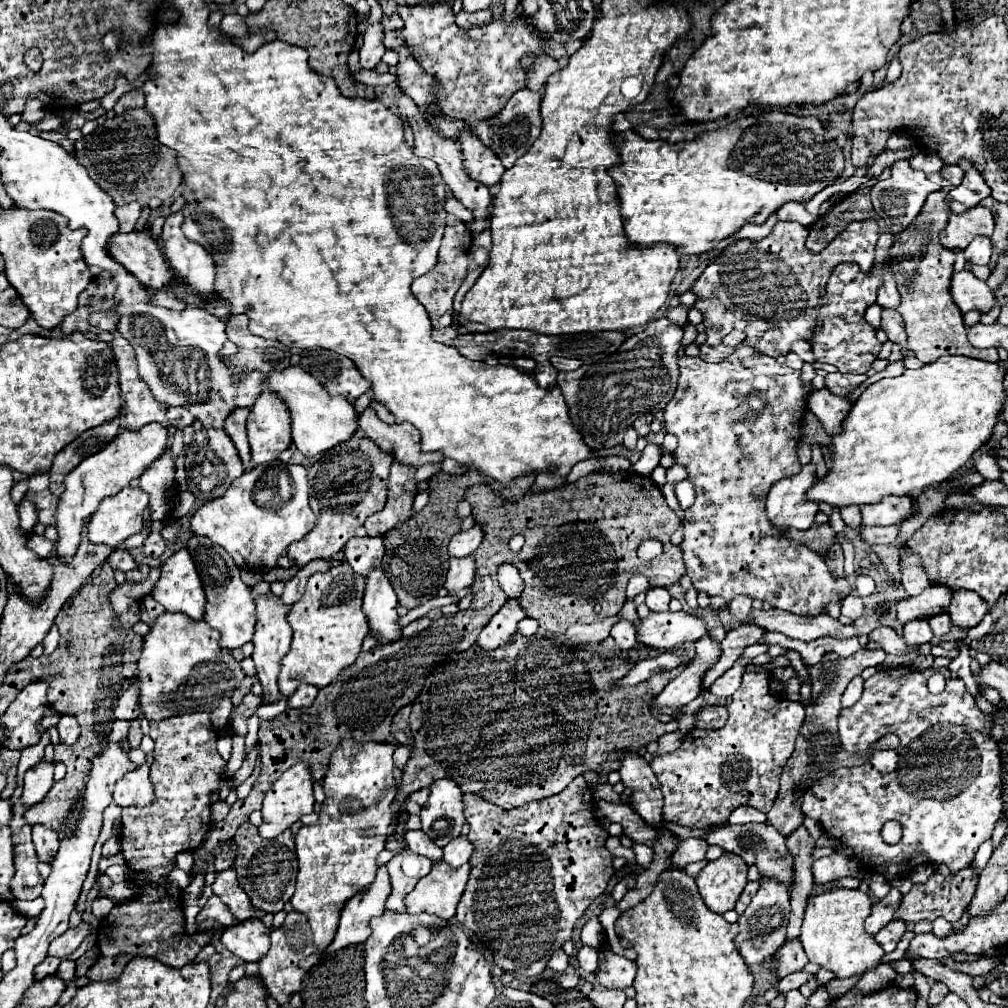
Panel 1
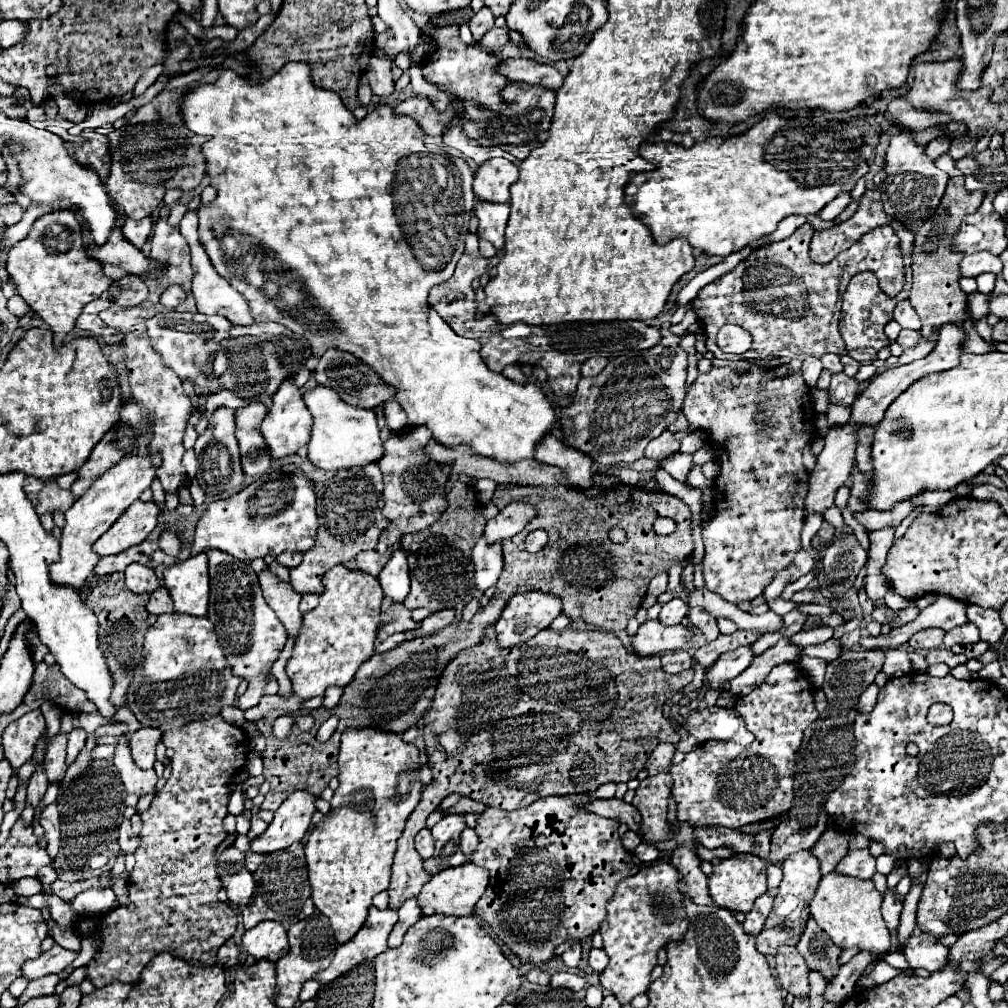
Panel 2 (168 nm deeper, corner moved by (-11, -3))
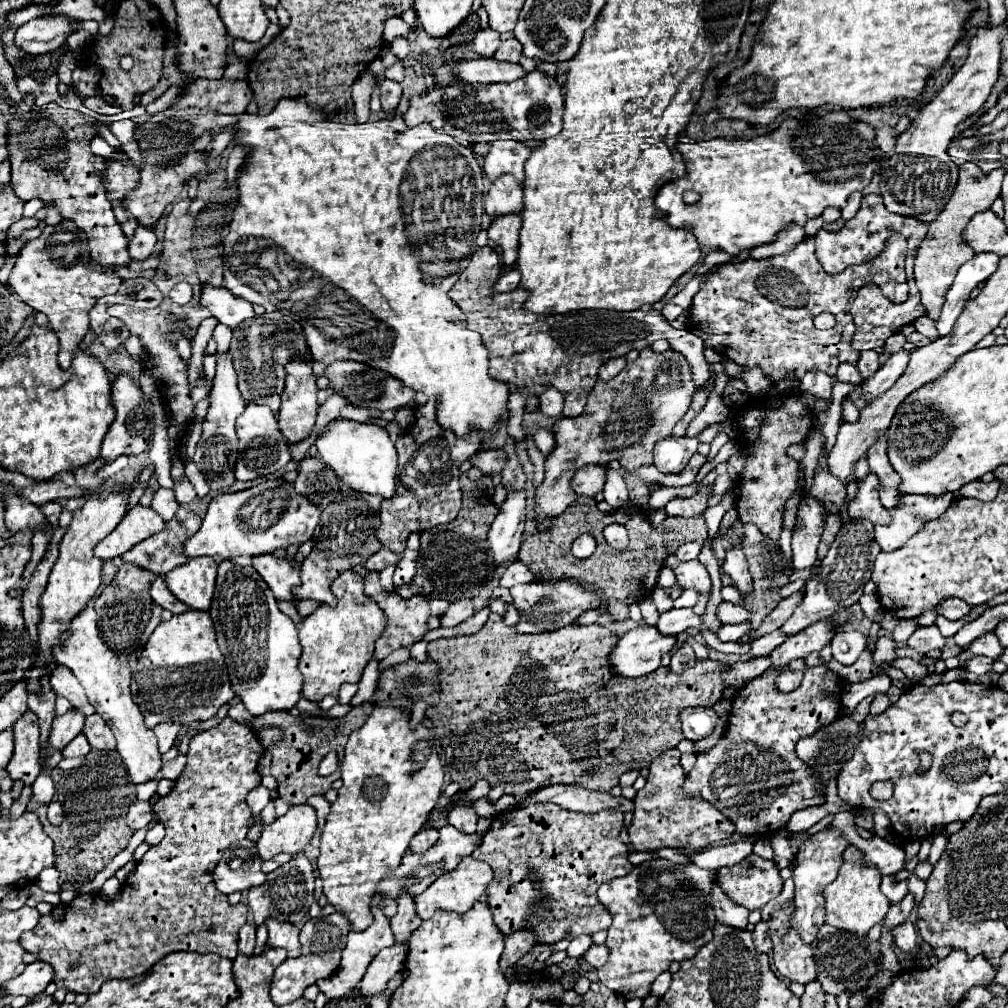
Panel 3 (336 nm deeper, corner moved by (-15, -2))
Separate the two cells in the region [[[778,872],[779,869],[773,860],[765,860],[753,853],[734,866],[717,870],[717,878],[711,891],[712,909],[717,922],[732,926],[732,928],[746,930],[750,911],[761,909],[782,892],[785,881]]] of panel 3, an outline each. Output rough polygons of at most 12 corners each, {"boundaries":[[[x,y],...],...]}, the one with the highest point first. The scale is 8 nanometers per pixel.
{"boundaries":[[[750,854],[715,883],[748,911],[781,892],[773,860]],[[714,883],[712,909],[717,922],[746,930],[748,911]]]}

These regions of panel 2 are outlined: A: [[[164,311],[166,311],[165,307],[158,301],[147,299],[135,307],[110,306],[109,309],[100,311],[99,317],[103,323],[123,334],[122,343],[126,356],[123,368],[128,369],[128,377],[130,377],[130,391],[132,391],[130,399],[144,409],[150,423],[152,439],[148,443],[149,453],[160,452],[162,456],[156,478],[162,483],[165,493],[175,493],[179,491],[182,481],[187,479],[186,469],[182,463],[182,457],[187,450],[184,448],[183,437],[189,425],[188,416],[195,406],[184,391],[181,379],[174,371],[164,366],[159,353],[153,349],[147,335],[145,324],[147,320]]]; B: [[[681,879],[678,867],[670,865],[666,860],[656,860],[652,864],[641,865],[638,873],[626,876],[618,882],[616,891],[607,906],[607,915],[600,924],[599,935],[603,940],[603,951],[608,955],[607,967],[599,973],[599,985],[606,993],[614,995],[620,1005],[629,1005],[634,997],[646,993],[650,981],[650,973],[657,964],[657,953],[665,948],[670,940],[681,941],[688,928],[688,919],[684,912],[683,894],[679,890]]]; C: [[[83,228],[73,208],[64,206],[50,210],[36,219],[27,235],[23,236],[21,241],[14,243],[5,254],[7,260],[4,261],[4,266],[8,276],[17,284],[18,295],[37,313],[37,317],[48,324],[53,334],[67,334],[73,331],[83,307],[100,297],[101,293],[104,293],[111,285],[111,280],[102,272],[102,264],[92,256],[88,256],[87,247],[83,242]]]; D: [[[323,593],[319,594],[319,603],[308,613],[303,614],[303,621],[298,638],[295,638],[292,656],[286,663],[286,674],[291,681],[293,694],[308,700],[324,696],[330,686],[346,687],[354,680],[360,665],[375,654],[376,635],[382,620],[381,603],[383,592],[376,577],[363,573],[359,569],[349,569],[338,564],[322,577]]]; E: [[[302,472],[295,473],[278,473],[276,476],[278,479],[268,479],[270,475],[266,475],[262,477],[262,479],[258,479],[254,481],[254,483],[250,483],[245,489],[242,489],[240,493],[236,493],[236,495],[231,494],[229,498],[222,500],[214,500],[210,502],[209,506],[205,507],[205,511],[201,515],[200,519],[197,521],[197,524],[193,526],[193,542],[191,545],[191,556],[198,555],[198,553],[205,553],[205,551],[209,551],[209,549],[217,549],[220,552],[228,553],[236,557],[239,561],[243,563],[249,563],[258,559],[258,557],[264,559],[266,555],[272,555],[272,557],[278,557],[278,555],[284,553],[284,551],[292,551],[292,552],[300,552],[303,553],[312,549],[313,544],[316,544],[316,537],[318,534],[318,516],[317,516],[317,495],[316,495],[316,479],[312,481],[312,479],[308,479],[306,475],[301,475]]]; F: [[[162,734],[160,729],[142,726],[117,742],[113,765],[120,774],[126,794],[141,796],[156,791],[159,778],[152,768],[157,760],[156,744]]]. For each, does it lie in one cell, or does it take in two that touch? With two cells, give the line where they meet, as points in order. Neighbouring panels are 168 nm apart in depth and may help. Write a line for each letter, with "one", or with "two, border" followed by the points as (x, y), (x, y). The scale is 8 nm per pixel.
A: one
B: one
C: one
D: one
E: one
F: two, border (128, 735), (128, 749), (131, 758), (143, 769), (151, 770)

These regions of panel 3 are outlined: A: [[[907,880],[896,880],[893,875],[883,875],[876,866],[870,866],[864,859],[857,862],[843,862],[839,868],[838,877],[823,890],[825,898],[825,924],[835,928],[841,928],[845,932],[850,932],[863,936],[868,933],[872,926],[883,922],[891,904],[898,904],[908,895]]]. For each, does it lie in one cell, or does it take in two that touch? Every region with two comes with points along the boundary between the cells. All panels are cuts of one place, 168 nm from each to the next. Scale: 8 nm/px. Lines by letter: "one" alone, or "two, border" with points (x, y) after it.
A: two, border (883, 875), (880, 880), (880, 891), (891, 903)

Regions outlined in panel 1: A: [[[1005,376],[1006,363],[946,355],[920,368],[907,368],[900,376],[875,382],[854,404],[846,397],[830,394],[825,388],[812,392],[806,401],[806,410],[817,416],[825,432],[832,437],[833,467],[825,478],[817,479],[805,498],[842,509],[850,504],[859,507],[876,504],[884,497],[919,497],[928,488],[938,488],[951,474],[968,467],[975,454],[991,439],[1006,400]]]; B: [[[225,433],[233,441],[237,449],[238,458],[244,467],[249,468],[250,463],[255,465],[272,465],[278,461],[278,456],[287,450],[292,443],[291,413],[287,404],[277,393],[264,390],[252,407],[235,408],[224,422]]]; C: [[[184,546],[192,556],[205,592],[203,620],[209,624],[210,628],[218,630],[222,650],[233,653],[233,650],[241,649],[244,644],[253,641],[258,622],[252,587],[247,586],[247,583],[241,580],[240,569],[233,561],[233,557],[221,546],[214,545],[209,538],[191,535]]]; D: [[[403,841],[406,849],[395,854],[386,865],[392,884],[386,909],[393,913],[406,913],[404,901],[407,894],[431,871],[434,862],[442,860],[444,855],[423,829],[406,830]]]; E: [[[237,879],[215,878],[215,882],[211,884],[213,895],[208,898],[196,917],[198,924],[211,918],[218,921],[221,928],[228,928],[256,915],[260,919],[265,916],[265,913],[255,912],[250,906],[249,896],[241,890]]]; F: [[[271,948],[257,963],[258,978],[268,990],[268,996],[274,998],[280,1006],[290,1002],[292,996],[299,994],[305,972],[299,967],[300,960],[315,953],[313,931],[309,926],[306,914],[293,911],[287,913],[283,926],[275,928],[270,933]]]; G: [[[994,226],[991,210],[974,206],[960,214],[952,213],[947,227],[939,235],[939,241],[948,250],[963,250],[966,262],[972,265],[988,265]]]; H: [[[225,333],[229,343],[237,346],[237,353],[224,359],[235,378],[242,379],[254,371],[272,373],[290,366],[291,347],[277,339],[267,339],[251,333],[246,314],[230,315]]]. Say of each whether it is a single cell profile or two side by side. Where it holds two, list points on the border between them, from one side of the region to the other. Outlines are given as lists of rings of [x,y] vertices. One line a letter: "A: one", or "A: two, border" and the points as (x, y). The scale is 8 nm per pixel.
A: two, border (852, 404), (848, 414), (841, 423), (841, 430), (831, 436)
B: two, border (250, 407), (245, 421), (245, 431), (252, 461)
C: one
D: two, border (406, 849), (424, 855), (433, 863)
E: two, border (213, 895), (215, 894), (239, 921)
F: one
G: two, border (990, 237), (976, 236), (964, 250)
H: one

